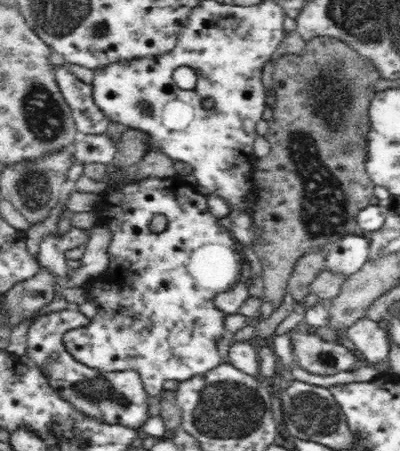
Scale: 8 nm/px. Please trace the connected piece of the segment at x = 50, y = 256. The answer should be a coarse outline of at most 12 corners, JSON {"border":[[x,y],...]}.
{"border":[[73,226],[41,239],[39,265],[56,282],[68,280],[64,253],[87,243],[91,232]]}

